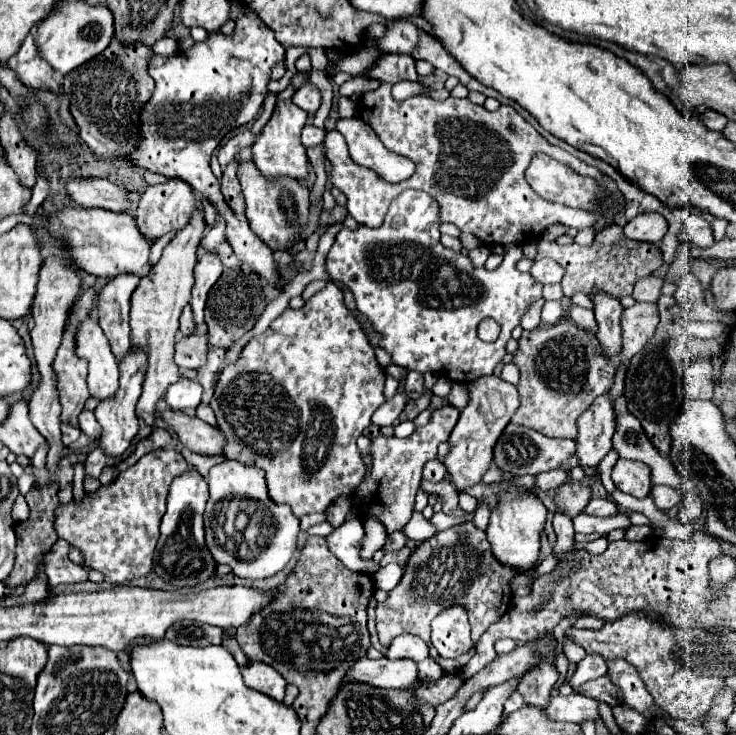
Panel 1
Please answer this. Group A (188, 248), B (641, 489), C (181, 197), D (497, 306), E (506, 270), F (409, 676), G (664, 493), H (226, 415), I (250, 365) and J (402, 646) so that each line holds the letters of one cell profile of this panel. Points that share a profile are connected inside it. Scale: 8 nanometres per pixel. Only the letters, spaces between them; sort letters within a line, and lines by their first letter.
A
B
C
D E
F
G
H I
J

